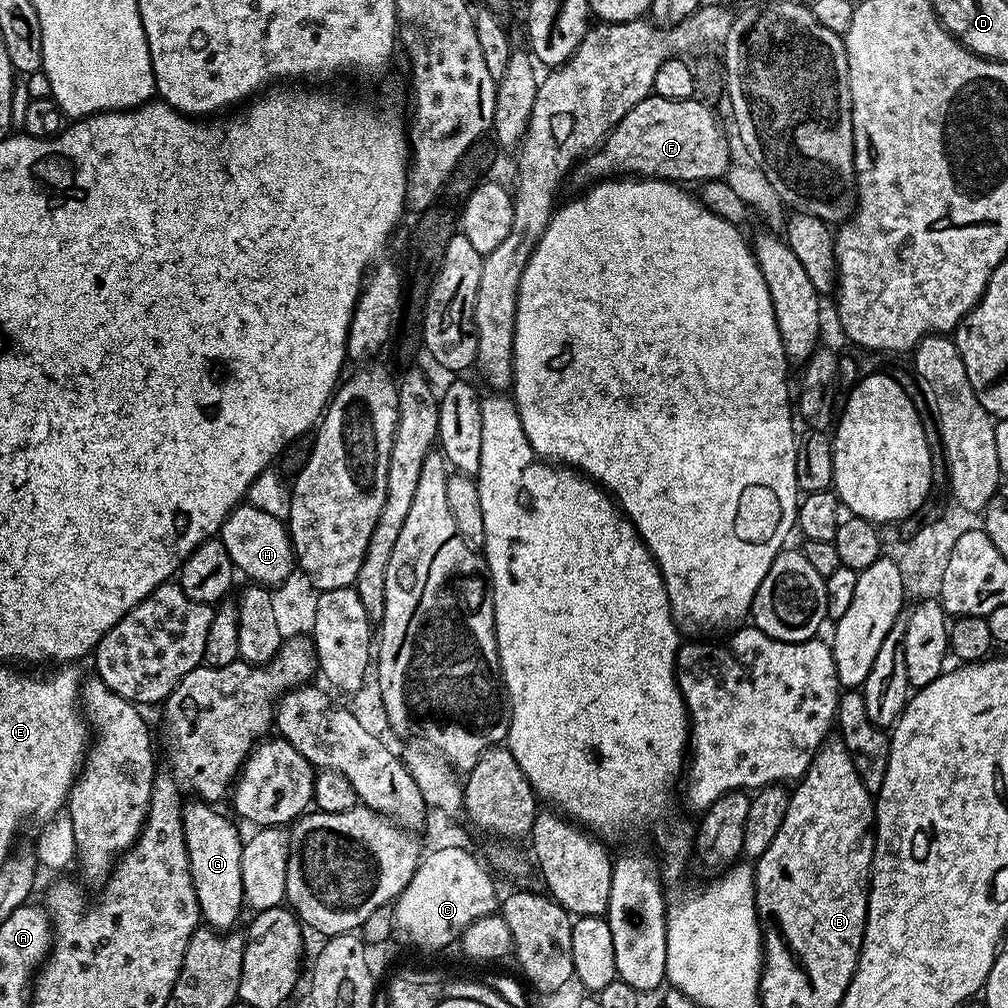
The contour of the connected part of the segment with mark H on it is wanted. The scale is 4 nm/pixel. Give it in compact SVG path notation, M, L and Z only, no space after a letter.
M242 502L228 515L220 526L218 538L226 546L227 553L235 566L235 569L242 575L248 576L248 580L259 583L267 588L279 586L296 568L295 552L292 549L292 540L287 532L287 525L283 519L274 517L264 510L260 510L250 503Z

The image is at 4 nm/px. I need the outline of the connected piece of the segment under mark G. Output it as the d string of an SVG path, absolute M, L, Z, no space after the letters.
M199 798L191 802L183 805L184 837L200 918L207 927L215 928L217 932L227 932L239 925L236 923L240 920L240 911L246 908L242 890L244 840L239 830L216 809L219 807Z

